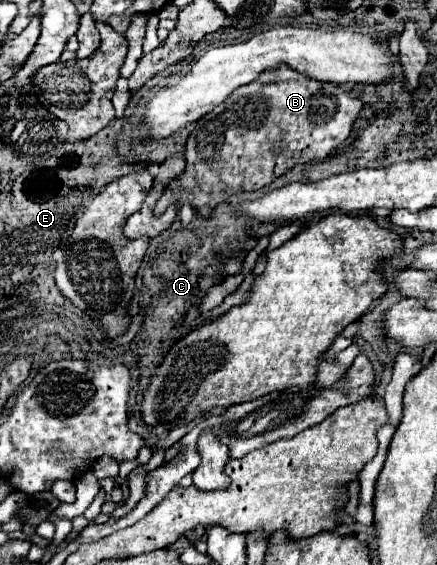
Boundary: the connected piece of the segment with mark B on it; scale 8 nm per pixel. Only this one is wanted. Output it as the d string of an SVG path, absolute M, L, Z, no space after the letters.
M280 64L276 70L266 70L258 76L256 82L250 82L236 92L232 92L224 104L216 106L210 114L200 118L190 130L186 142L186 170L174 178L166 188L160 200L154 206L154 214L160 216L168 204L182 206L184 200L190 202L204 218L228 196L242 190L260 190L268 186L276 176L282 176L290 168L310 160L324 160L332 154L344 140L350 136L352 124L362 110L362 100L342 90L334 82L320 82L306 74L292 70L286 64Z

